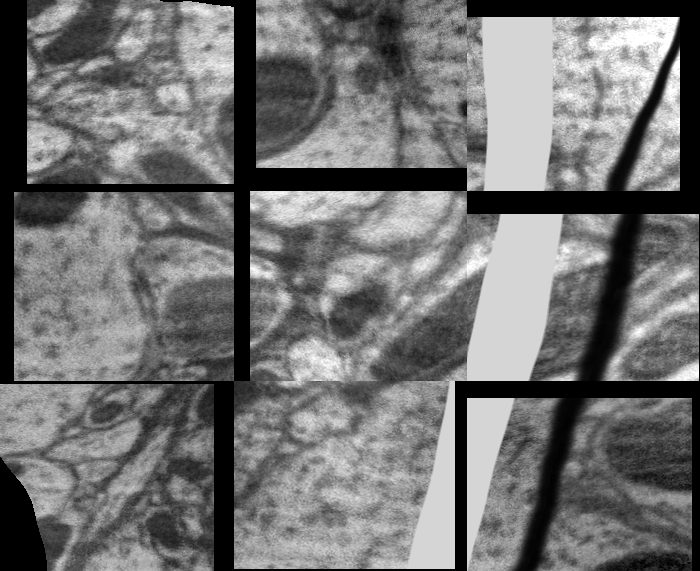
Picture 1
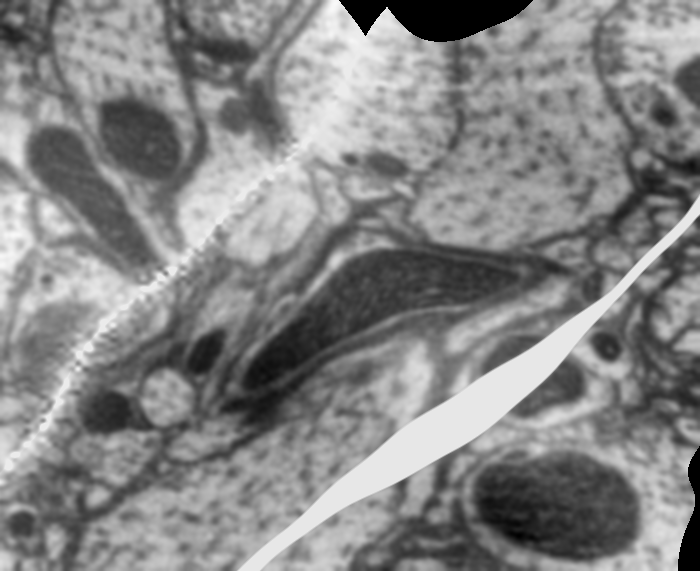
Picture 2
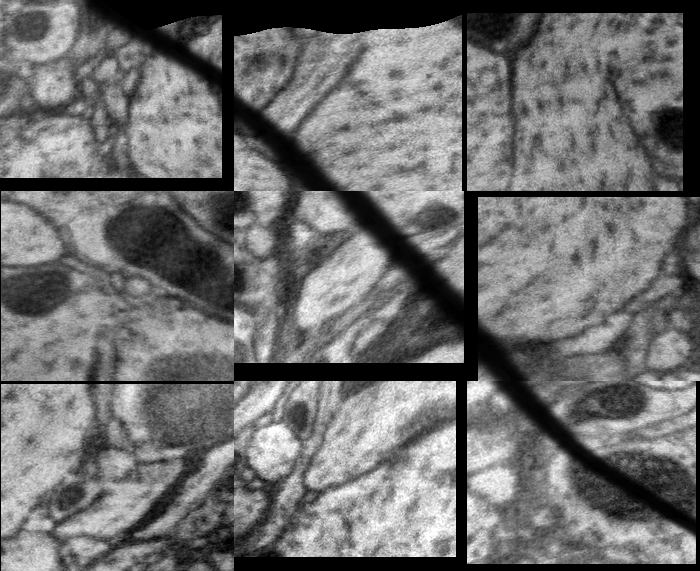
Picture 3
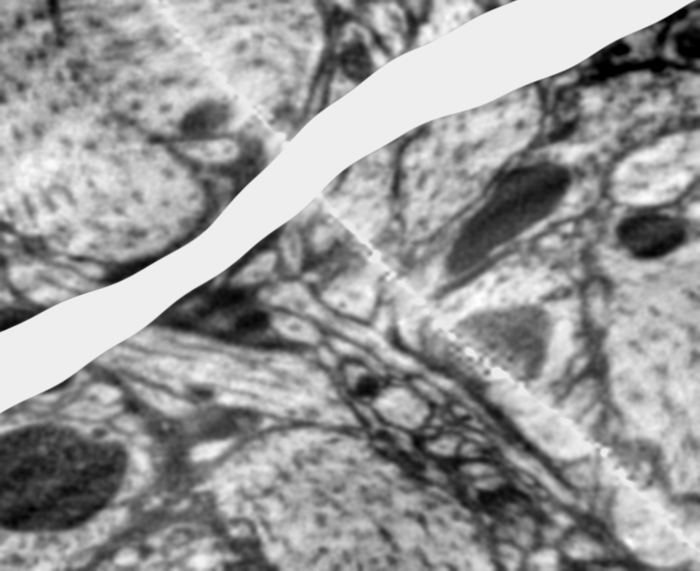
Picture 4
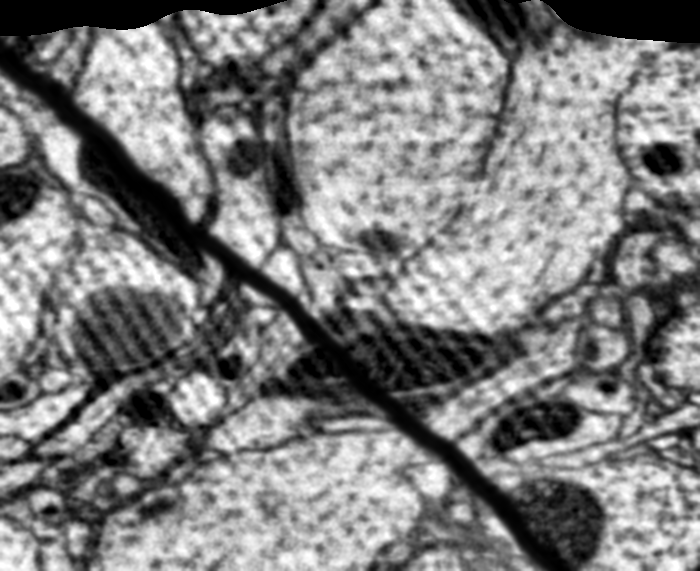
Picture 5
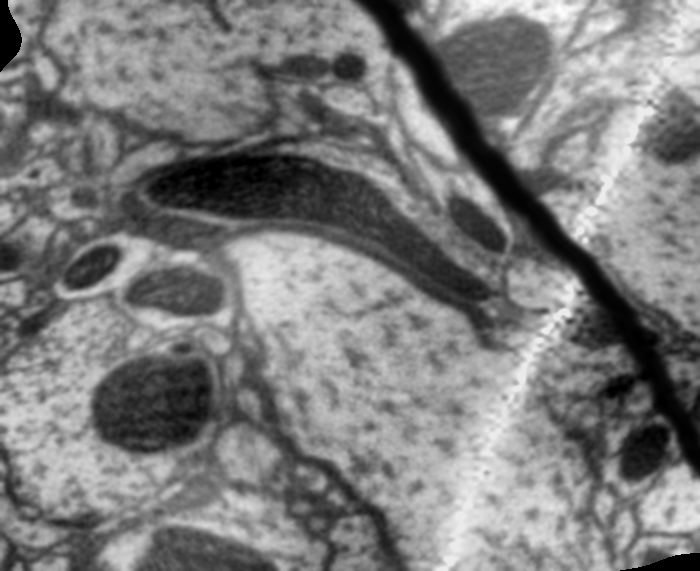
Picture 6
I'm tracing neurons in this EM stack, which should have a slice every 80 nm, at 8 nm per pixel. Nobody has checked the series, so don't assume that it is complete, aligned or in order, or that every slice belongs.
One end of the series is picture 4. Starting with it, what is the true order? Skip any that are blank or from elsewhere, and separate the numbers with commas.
4, 3, 5, 2, 1, 6

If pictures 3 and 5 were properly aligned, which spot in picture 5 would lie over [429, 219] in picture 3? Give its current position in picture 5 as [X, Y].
[369, 242]

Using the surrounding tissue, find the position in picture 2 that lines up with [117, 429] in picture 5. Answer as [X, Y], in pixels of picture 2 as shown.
[81, 432]

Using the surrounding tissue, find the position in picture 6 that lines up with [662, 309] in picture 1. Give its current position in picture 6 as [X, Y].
[191, 253]

